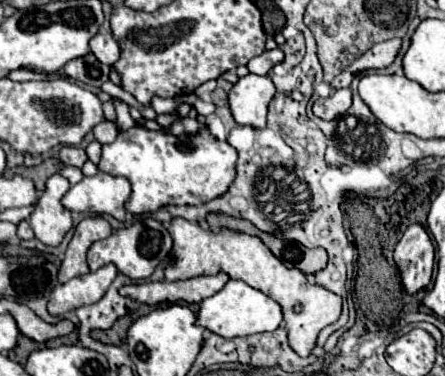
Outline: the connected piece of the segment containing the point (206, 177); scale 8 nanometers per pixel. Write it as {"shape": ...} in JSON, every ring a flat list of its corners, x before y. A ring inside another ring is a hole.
{"shape":[[133,126,117,134,115,142,103,146,99,170,125,176,131,182,131,198,125,208,131,214,155,212,169,204,203,204,221,196,235,178,237,150,217,140,207,128,197,134,173,136,169,128,149,132]]}

